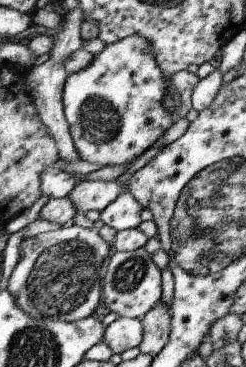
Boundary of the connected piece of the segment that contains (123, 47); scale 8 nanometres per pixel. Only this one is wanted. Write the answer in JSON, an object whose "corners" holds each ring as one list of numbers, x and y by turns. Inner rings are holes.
{"corners":[[130,35,114,44,106,45,100,53,94,55,86,68,69,74,63,84,64,115,81,163,85,168,122,164,128,166,130,162,146,153,156,140,160,140,160,136,164,136,172,124,177,123,180,118,185,118,192,109,192,90,200,80,196,73,187,69,175,72,171,77,165,77,153,55,152,44,140,35],[167,84,173,85,181,96,181,105,174,112,169,112,163,106,162,98]]}

